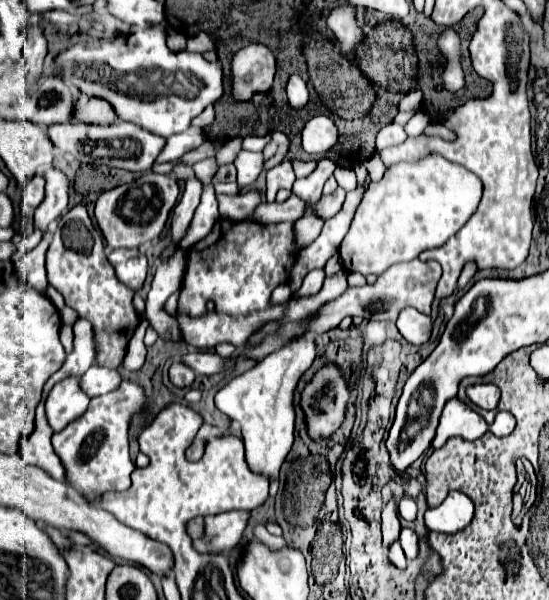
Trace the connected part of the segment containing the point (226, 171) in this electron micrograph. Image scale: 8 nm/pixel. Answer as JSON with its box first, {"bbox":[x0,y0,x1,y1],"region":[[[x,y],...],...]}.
{"bbox":[212,165,236,183],"region":[[[220,165],[212,181],[214,183],[220,183],[220,181],[236,181],[236,167],[234,165]]]}

